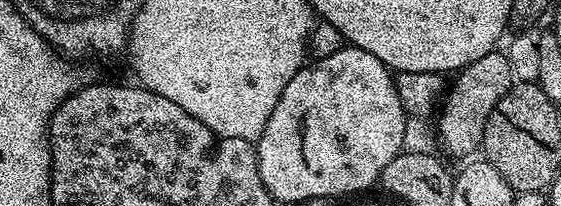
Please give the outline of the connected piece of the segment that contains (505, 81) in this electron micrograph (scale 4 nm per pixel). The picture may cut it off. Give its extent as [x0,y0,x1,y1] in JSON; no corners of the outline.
[436,49,512,155]

